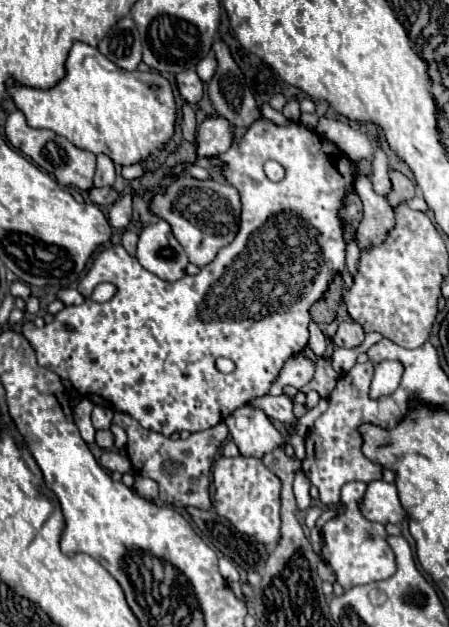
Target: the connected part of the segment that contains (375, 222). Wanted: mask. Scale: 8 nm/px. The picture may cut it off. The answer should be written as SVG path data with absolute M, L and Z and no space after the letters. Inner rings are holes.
M360 173L360 177L354 183L354 189L358 191L364 203L364 221L360 223L358 243L360 249L370 249L372 245L384 241L388 231L394 227L394 213L388 201L372 191L368 173Z

